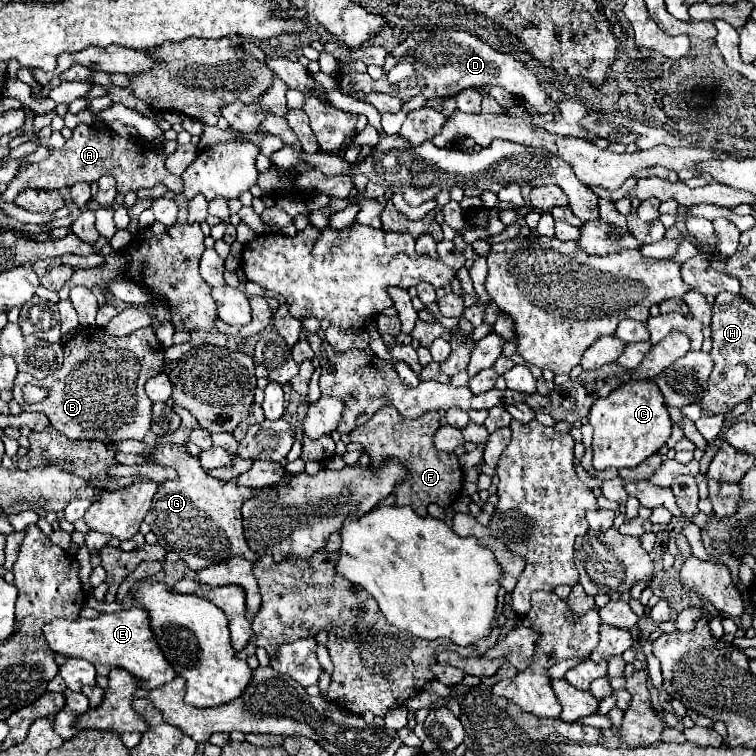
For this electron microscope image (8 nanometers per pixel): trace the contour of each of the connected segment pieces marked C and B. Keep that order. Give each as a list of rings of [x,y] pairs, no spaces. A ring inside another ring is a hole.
[[[630,380],[630,382],[622,384],[620,388],[612,390],[606,398],[598,398],[590,410],[590,424],[594,426],[592,466],[596,470],[606,470],[610,466],[614,466],[614,468],[638,466],[640,462],[644,462],[648,456],[652,456],[654,452],[658,452],[666,444],[666,440],[670,436],[670,426],[672,426],[668,410],[664,406],[662,392],[658,390],[658,386],[652,380]]]
[[[152,326],[140,328],[128,336],[122,338],[112,338],[104,336],[102,328],[86,328],[78,336],[74,336],[70,342],[64,344],[64,364],[60,370],[54,374],[38,380],[28,372],[18,372],[16,384],[14,384],[14,398],[22,406],[22,410],[30,412],[42,412],[48,416],[50,424],[62,432],[68,438],[98,438],[98,440],[142,440],[150,432],[150,420],[152,420],[152,400],[144,392],[144,384],[148,378],[156,376],[164,366],[164,348],[158,342]],[[26,384],[36,384],[44,386],[50,390],[50,398],[42,402],[28,404],[22,396],[22,388]]]

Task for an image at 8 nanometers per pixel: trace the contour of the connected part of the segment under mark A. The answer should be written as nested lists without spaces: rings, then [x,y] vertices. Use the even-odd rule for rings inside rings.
[[[80,124],[74,128],[72,138],[64,144],[60,150],[50,150],[50,158],[38,162],[38,164],[26,164],[22,166],[12,182],[8,184],[4,192],[4,200],[14,202],[16,196],[28,186],[28,188],[38,188],[38,190],[60,190],[64,186],[72,186],[76,182],[94,182],[104,174],[110,174],[116,178],[118,190],[122,194],[130,190],[140,190],[140,188],[154,188],[156,184],[166,184],[170,192],[178,194],[182,192],[182,180],[174,174],[170,174],[164,168],[164,156],[160,156],[156,150],[142,146],[142,142],[130,142],[122,136],[118,136],[114,130],[106,126],[88,126]]]

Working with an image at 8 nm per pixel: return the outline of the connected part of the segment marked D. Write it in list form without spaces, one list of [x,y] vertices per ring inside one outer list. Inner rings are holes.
[[[462,8],[462,10],[444,10],[444,20],[428,20],[422,30],[408,32],[402,44],[398,44],[388,56],[386,66],[394,66],[396,62],[410,62],[414,64],[416,72],[412,78],[398,84],[390,84],[386,79],[373,81],[368,74],[358,74],[352,70],[344,70],[338,76],[340,92],[356,94],[372,92],[398,96],[400,100],[408,102],[416,94],[424,94],[426,98],[450,98],[456,96],[464,88],[482,88],[482,86],[509,87],[508,90],[526,100],[532,110],[540,114],[548,114],[552,110],[554,100],[546,96],[538,78],[530,72],[532,52],[516,32],[508,32],[500,20],[492,20],[492,16],[484,16],[484,12],[476,12],[476,8]]]

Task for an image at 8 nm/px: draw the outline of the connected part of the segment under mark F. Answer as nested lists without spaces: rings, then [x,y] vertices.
[[[386,406],[380,408],[366,424],[350,432],[350,442],[362,444],[364,452],[370,456],[372,470],[378,470],[388,460],[398,460],[410,472],[410,476],[406,476],[396,484],[392,494],[396,496],[396,506],[410,506],[418,516],[426,514],[428,504],[448,508],[452,502],[458,500],[464,482],[464,470],[460,468],[458,456],[438,452],[432,444],[432,436],[436,434],[438,426],[440,426],[438,412],[426,412],[424,416],[410,420],[402,418],[394,408]]]

